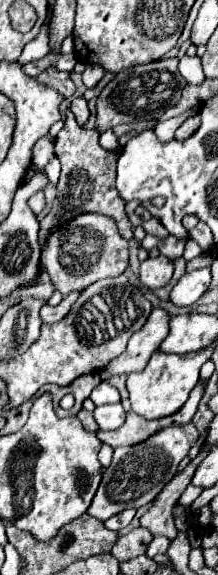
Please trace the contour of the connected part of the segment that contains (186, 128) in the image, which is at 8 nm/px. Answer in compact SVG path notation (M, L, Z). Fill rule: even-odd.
M195 114L195 116L192 116L189 120L185 120L185 122L177 128L175 138L177 138L177 140L185 140L185 138L189 138L189 136L199 128L199 122L201 122L199 114Z

